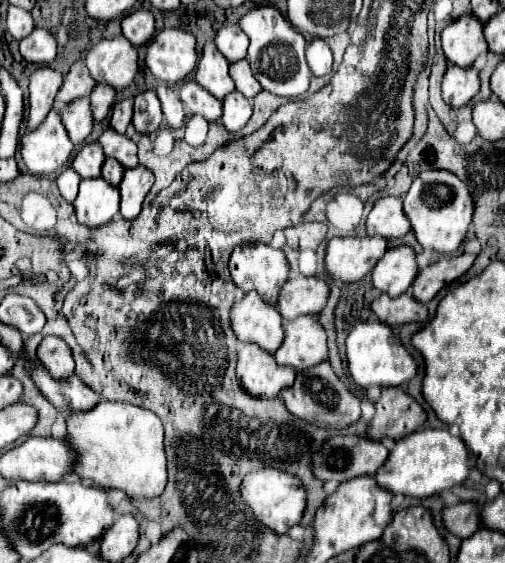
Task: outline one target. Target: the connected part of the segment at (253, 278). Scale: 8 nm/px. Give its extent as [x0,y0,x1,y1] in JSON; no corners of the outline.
[229,243,289,305]

